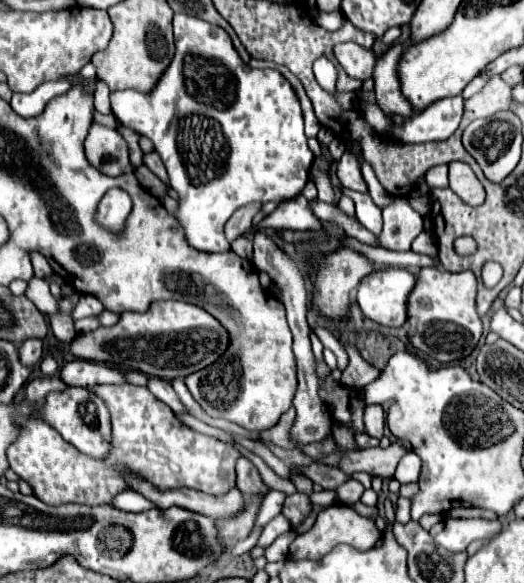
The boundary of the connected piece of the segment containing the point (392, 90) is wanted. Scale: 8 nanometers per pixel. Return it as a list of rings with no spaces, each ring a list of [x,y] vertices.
[[[406,41],[402,45],[390,45],[388,51],[378,59],[376,69],[374,69],[374,81],[376,81],[376,99],[380,109],[390,117],[392,113],[398,113],[402,117],[412,117],[416,111],[410,105],[410,101],[406,101],[402,89],[400,89],[400,81],[398,81],[398,61],[404,53],[406,47],[414,45],[412,41]]]

